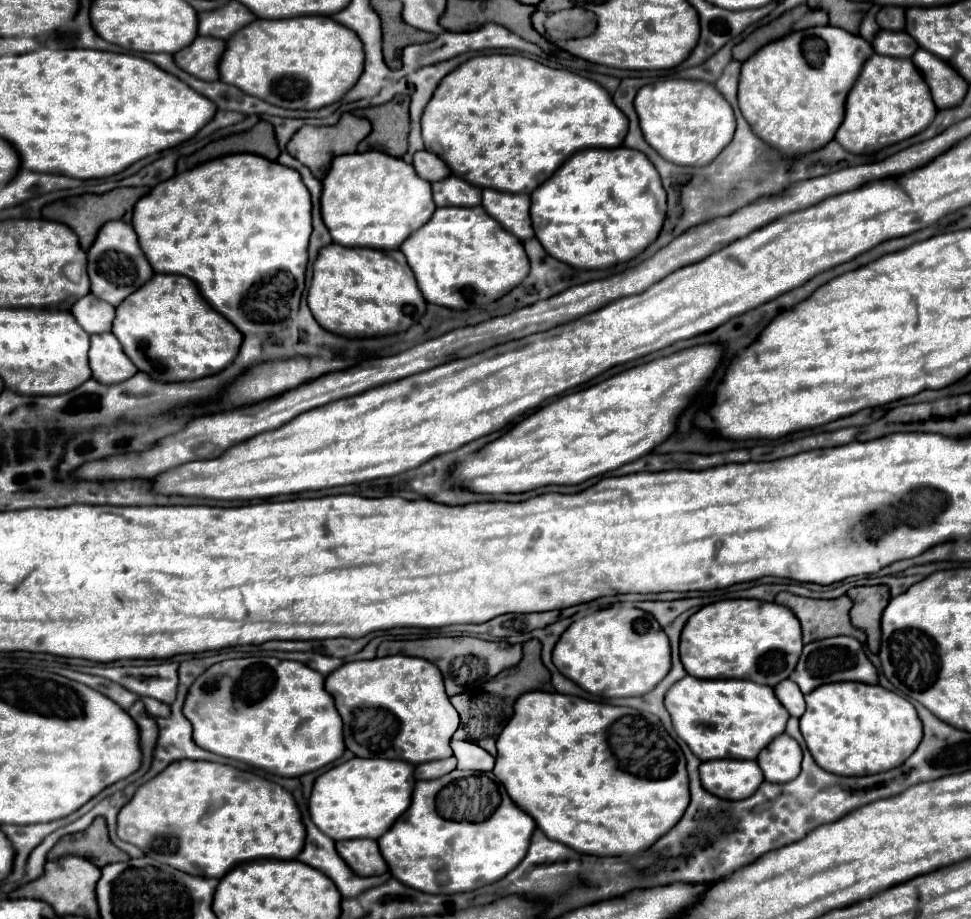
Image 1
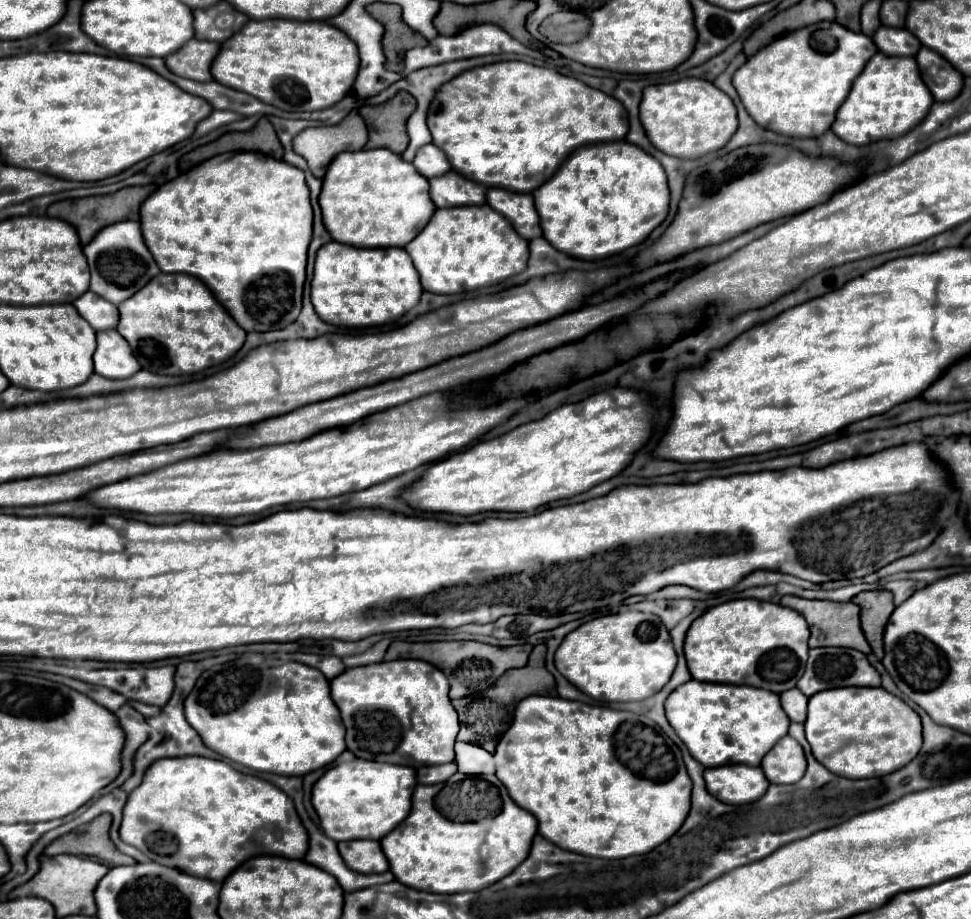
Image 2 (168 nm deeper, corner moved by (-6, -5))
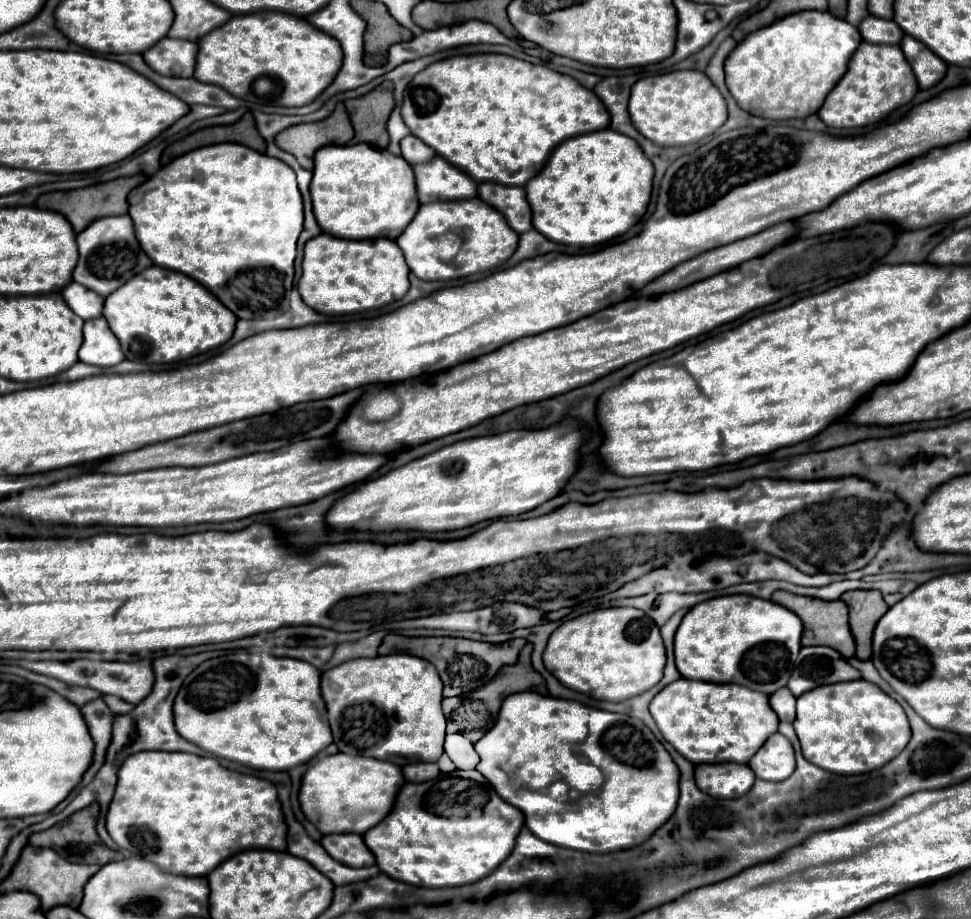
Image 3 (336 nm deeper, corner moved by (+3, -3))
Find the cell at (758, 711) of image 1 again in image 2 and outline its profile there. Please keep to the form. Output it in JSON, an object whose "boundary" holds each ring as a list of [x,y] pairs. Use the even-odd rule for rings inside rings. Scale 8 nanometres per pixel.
{"boundary":[[[690,679],[666,699],[666,717],[692,757],[704,767],[726,763],[760,765],[762,757],[788,735],[790,719],[780,707],[776,693],[748,685],[704,683]]]}

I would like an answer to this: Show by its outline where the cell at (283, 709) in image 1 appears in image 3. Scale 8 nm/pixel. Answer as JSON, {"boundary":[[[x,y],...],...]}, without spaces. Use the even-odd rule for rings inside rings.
{"boundary":[[[245,649],[209,659],[187,675],[187,679],[181,685],[181,691],[175,697],[175,729],[181,737],[217,757],[225,757],[253,769],[289,771],[313,759],[333,741],[325,717],[327,709],[321,697],[319,677],[319,669],[307,661],[259,655],[249,653]]]}

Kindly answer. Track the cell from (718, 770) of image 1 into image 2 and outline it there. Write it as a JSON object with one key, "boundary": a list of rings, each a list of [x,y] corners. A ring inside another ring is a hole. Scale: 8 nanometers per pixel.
{"boundary":[[[742,763],[706,769],[704,781],[710,795],[730,805],[752,803],[754,799],[760,799],[770,785],[760,767],[750,767]]]}

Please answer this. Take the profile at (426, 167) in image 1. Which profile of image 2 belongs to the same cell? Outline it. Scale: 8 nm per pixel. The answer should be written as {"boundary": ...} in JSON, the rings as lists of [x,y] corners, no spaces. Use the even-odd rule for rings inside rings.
{"boundary":[[[428,143],[428,145],[418,149],[416,159],[414,159],[414,167],[426,179],[442,177],[446,171],[450,171],[450,163],[448,163],[446,155],[436,145],[432,145],[432,143]]]}

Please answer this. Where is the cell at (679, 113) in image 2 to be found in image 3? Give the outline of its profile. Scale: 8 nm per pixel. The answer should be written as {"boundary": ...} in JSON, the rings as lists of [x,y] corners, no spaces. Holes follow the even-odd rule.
{"boundary":[[[673,71],[639,79],[629,99],[629,115],[635,129],[661,147],[697,143],[727,121],[727,103],[719,89],[701,71]]]}

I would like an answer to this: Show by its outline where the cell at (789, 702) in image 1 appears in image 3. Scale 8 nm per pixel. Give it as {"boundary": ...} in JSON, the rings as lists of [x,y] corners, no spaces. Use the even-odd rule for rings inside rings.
{"boundary":[[[787,687],[773,693],[769,697],[769,703],[771,703],[771,709],[777,713],[779,721],[787,721],[787,723],[795,721],[795,697]]]}

